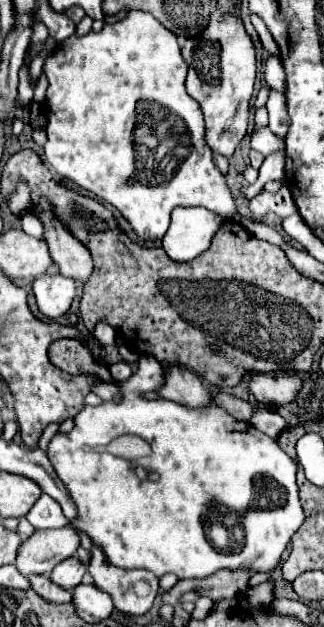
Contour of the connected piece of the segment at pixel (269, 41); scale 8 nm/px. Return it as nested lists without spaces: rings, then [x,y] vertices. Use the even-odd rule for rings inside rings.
[[[251,16],[251,24],[255,26],[257,34],[259,34],[259,40],[263,44],[263,48],[269,52],[269,54],[279,54],[279,48],[271,36],[271,32],[267,30],[267,26],[263,24],[263,20],[259,20],[259,16]]]

